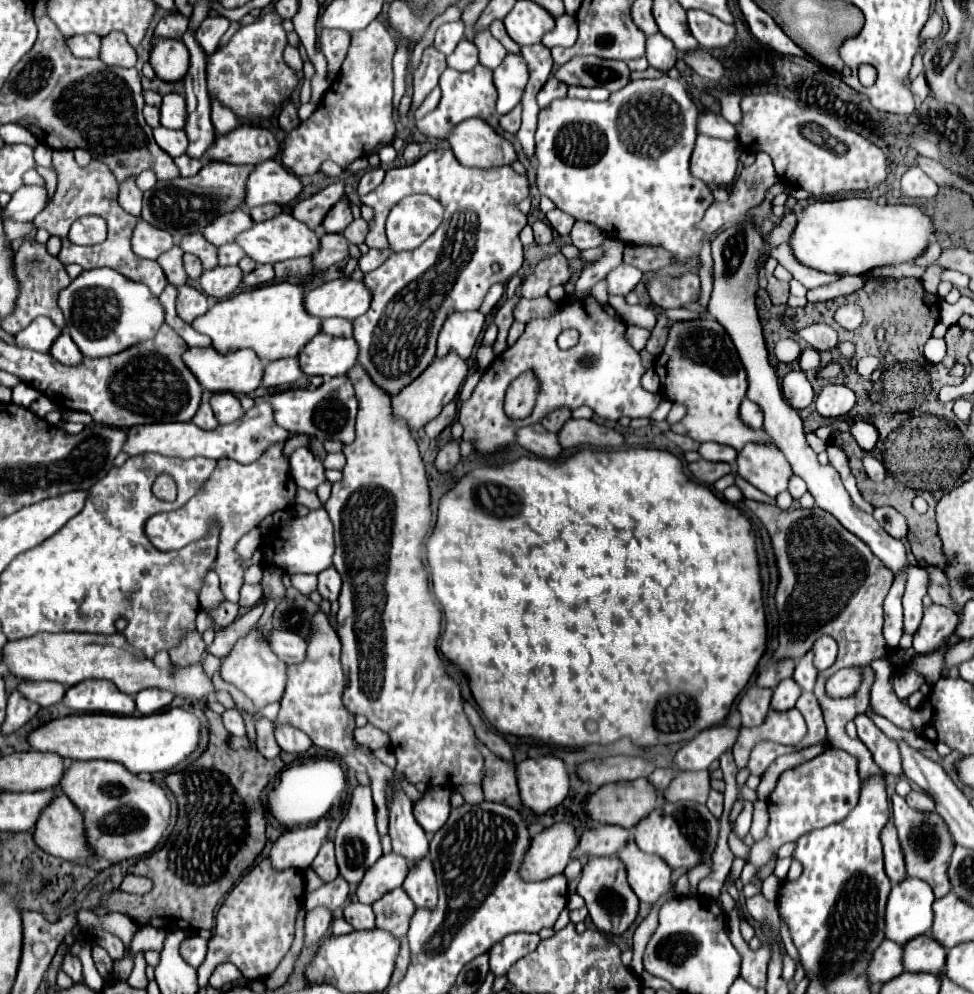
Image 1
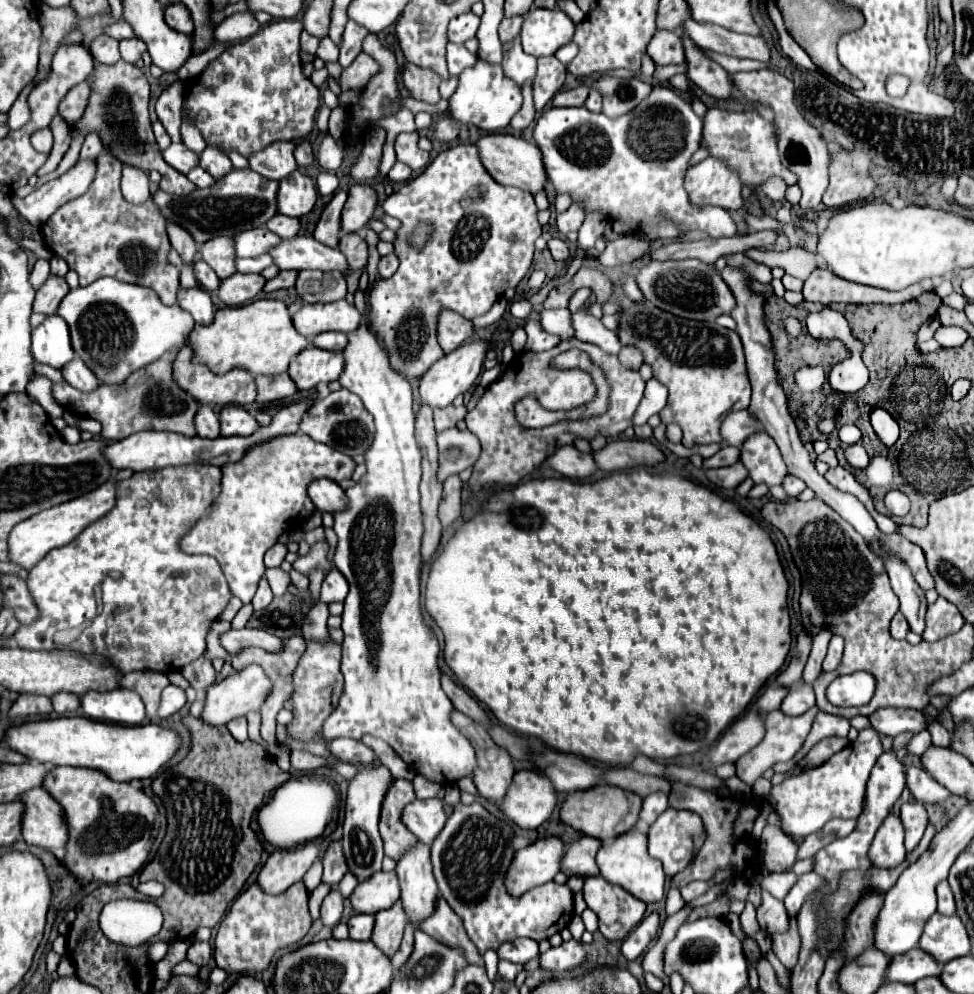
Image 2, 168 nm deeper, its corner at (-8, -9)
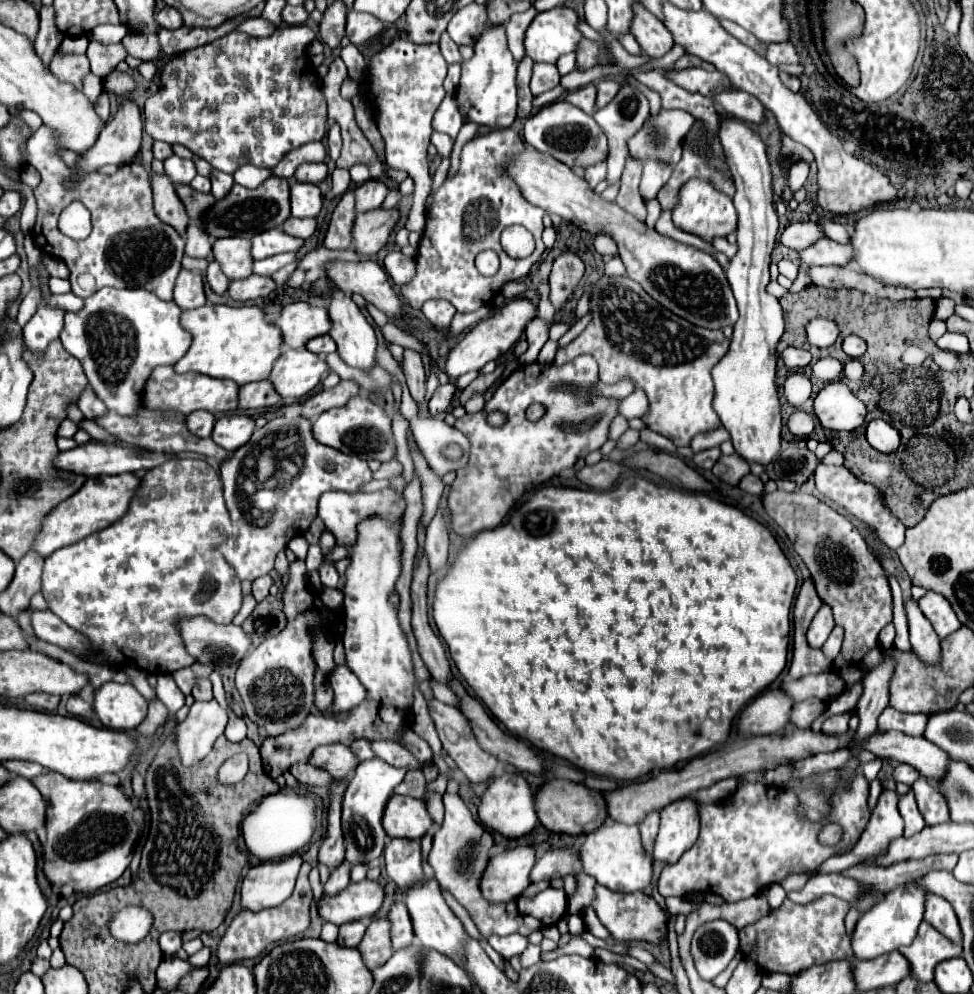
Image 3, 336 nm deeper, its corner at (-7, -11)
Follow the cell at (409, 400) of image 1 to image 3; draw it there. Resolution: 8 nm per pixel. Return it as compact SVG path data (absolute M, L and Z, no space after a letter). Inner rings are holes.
M519 297L509 301L505 307L501 307L495 315L479 321L447 355L447 363L445 363L445 371L451 379L461 377L467 371L477 371L481 369L487 361L491 359L499 359L505 351L509 351L519 337L525 333L527 323L531 323L537 317L537 305L533 305L531 299L527 297Z

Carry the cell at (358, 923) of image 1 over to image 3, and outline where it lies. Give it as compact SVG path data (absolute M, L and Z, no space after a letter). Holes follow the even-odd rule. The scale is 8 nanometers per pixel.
M351 921L351 923L345 923L339 927L339 939L337 943L341 943L343 947L357 947L359 941L363 939L365 935L365 921Z

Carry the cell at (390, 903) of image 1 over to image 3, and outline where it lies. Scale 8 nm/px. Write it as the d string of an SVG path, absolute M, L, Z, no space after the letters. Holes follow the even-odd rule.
M373 919L365 931L365 937L357 945L357 951L363 955L363 963L367 969L381 967L391 959L391 939L389 939L389 921L387 919Z

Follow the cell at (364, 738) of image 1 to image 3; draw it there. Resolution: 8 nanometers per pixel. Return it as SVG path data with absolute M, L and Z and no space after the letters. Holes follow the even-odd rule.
M323 745L317 747L309 759L309 763L313 767L325 769L329 771L329 775L333 777L349 777L349 773L357 767L357 757L351 753L351 749L347 745Z

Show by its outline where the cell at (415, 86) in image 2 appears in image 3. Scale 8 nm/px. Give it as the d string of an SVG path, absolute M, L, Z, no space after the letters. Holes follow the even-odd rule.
M395 37L389 45L377 51L365 75L367 101L375 113L375 123L385 139L385 157L393 169L403 169L415 183L413 207L405 227L409 231L422 233L425 228L423 205L431 191L427 147L431 139L431 119L439 103L445 97L443 79L447 75L447 63L435 43L411 43L409 39Z

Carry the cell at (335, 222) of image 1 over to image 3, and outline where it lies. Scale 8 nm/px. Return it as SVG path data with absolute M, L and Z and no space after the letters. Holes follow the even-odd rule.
M369 179L369 181L365 181L363 185L359 185L355 189L357 213L381 207L385 195L387 195L387 185L381 179Z

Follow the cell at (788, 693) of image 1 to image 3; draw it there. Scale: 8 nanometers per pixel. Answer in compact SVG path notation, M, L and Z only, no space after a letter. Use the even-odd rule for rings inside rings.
M807 699L793 705L791 723L797 727L811 727L811 723L825 713L825 701L821 699Z

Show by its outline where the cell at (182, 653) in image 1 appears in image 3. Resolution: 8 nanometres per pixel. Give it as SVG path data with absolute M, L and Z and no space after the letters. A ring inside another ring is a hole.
M203 679L193 687L193 697L195 701L211 701L213 699L213 691L211 691L211 681Z

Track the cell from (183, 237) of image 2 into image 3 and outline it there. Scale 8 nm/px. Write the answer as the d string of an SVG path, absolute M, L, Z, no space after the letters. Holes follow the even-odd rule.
M149 171L149 183L151 183L151 191L153 191L153 203L155 203L157 217L161 221L169 223L171 227L175 227L179 235L185 235L189 217L185 213L185 207L183 207L179 195L175 195L173 181L165 173Z

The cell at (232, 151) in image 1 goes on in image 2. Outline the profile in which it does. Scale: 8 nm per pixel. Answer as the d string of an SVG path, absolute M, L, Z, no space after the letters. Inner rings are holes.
M278 141L268 147L264 147L260 153L252 153L248 159L248 167L266 179L280 181L288 177L296 169L294 161L294 143L292 141Z

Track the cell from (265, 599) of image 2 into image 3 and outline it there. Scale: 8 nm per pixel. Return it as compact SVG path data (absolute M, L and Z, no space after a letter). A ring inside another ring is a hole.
M263 575L263 577L255 579L255 581L253 581L253 597L255 597L257 601L263 601L263 599L269 595L269 587L271 587L271 585L273 585L271 575Z

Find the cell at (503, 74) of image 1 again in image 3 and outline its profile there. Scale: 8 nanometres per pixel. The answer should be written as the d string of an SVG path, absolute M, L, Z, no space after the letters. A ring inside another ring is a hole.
M529 9L525 13L519 15L511 15L511 19L507 21L507 39L509 39L509 51L513 53L515 61L521 61L525 55L525 47L523 47L523 39L525 39L525 31L531 25L533 17L537 15L535 9Z

